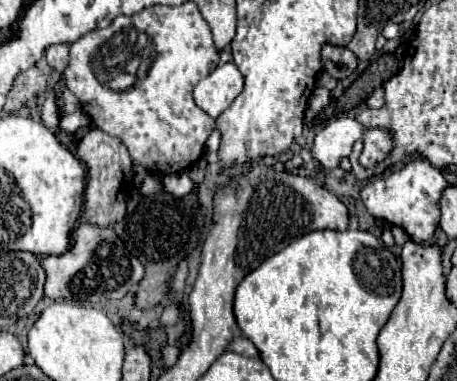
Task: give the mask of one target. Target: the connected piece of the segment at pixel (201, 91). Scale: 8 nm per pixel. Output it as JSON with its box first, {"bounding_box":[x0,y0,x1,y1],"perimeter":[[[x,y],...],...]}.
{"bounding_box":[194,62,242,118],"perimeter":[[[226,62],[198,82],[194,88],[194,102],[212,118],[218,118],[240,92],[242,72],[234,66],[234,62]]]}

